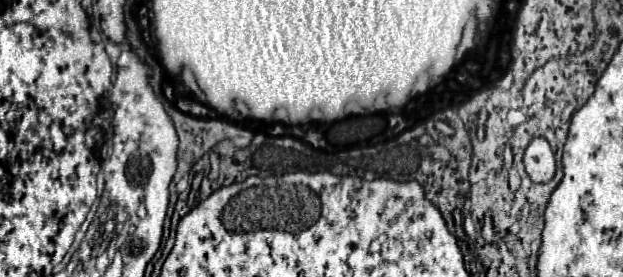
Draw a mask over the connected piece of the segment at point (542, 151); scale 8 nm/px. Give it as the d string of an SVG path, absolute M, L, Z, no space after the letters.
M534 137L524 151L524 169L534 183L546 183L554 177L554 153L544 137Z

